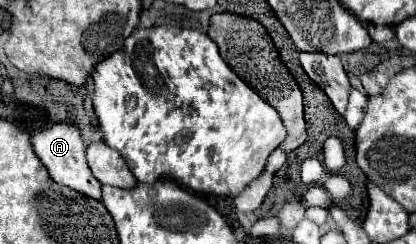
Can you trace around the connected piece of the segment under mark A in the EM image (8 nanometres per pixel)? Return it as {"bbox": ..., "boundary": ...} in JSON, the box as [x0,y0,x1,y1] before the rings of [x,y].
{"bbox":[31,122,101,200],"boundary":[[[55,122],[49,128],[35,132],[31,142],[33,142],[35,154],[45,164],[45,168],[49,170],[51,178],[57,184],[69,186],[69,188],[73,188],[73,190],[77,190],[77,192],[81,192],[85,196],[101,200],[101,184],[93,178],[91,170],[87,166],[87,160],[85,160],[85,142],[83,142],[83,136],[81,136],[81,132],[79,132],[79,128],[75,124]]]}

